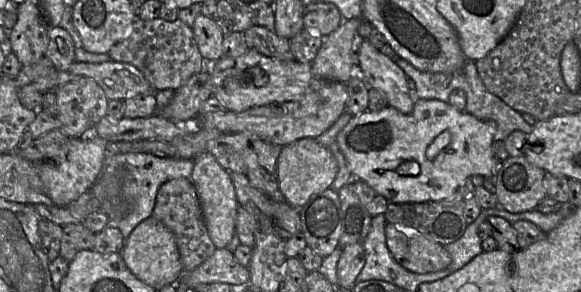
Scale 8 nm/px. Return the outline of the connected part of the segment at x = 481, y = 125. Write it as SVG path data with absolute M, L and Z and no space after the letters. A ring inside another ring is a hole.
M416 98L414 109L410 114L404 114L388 106L378 112L366 111L354 116L339 132L337 143L348 162L354 180L367 183L389 203L422 203L449 199L469 177L482 175L487 178L497 173L493 168L492 152L496 131L497 125L494 121L479 120L466 111L459 111L447 102ZM443 131L451 133L451 142L436 158L429 160L426 157L427 148ZM406 161L416 161L420 165L418 176L402 176L395 171Z

